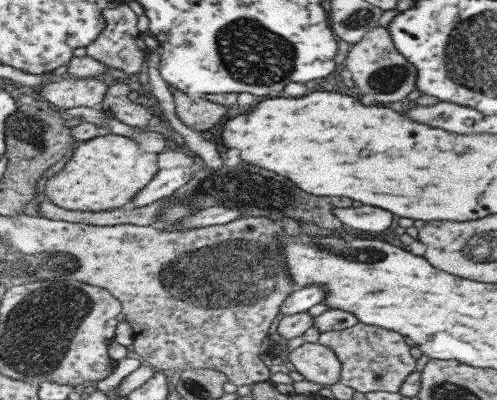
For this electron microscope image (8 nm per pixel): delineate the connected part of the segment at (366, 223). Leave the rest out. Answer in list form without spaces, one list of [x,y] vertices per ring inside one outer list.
[[[348,207],[348,209],[336,209],[334,211],[342,223],[349,228],[360,229],[362,231],[387,231],[388,227],[392,225],[392,217],[388,211],[378,209],[378,207]]]

